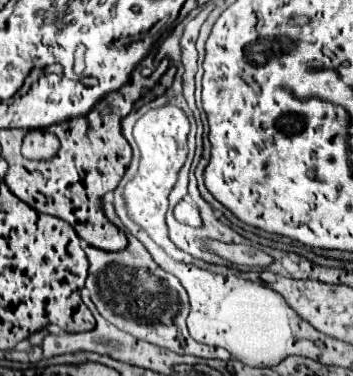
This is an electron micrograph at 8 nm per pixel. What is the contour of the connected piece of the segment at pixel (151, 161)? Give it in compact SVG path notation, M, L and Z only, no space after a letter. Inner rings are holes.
M163 105L157 109L147 111L135 125L133 129L135 141L141 149L141 165L139 165L139 173L133 181L127 183L125 187L125 203L129 209L129 215L133 217L133 221L137 221L149 235L151 239L161 245L171 257L175 257L177 261L185 261L185 263L193 263L201 269L209 269L209 271L223 271L227 273L227 267L219 267L219 265L211 265L205 263L201 259L195 259L187 253L183 253L181 249L177 249L169 235L167 235L167 223L165 223L165 213L169 209L169 193L177 183L177 175L179 169L185 163L187 157L187 135L189 135L189 119L183 113L183 109L179 109L177 105Z

